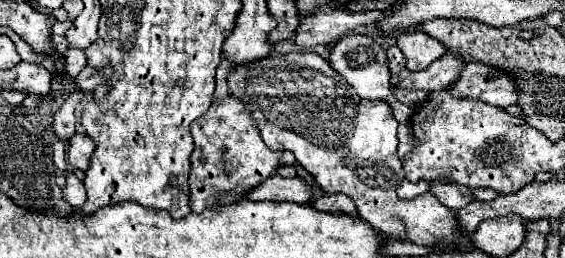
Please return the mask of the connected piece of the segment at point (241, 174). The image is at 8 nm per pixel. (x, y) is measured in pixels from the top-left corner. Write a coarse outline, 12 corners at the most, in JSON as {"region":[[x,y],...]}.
{"region":[[237,99],[193,121],[193,213],[243,201],[277,175]]}

